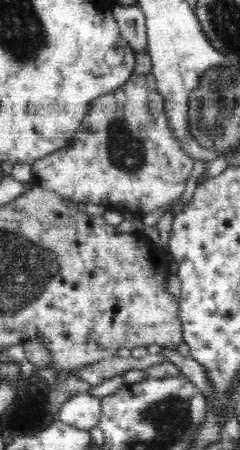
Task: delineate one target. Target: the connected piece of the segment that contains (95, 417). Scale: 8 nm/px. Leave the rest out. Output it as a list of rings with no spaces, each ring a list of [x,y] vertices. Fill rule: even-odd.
[[[78,392],[60,406],[57,419],[89,432],[92,427],[97,426],[101,416],[101,399],[90,392]]]

